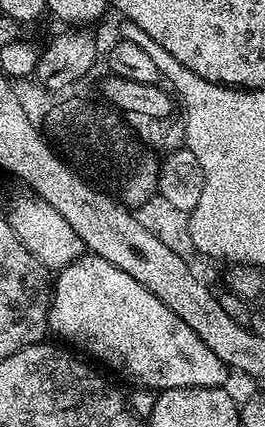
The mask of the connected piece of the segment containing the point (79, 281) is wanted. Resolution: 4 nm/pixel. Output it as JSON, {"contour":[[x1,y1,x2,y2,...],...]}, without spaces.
{"contour":[[94,255,78,257,58,270,47,324,50,332,60,337,60,342,76,350,84,349,79,351,88,358,104,361,109,368,140,381,147,389,162,391,228,384,227,365,197,339,193,327,181,323,181,319,177,319,153,291,141,287,133,275]]}

